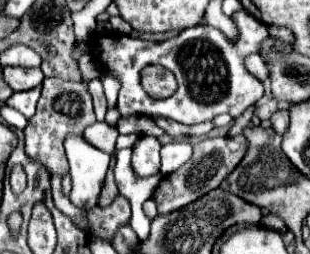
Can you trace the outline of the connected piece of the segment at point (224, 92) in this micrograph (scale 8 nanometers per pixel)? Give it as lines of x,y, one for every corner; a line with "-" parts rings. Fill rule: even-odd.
195,26
187,28
175,38
169,38
165,42
145,42
139,38
131,36
99,36
97,38
97,48
95,56
101,62
105,70
111,70
119,76
121,80
121,90
119,90
119,102
117,108
121,116
131,116
131,114
145,114
145,116
165,116
171,118
179,124
199,124
213,120
217,114
231,114
233,118
241,116
249,106
255,106
257,100
263,96
263,84
251,76
245,66
243,58
247,54
253,54
259,50
259,42
265,40
267,30
263,26
253,28
253,40
245,42
243,36
237,44
227,42
221,30
211,28
211,26
-
149,64
157,66
167,66
179,82
179,88
173,96
165,100
155,100
151,98
141,82
141,70

